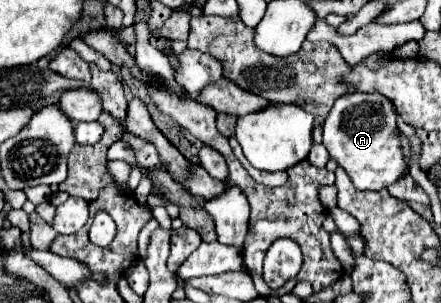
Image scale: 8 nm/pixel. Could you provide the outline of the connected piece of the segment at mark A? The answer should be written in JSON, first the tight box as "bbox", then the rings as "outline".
{"bbox":[324,94,408,190],"outline":[[[346,94],[340,96],[324,122],[324,146],[346,170],[358,190],[382,190],[396,182],[408,168],[400,150],[396,112],[392,102],[382,94]]]}

